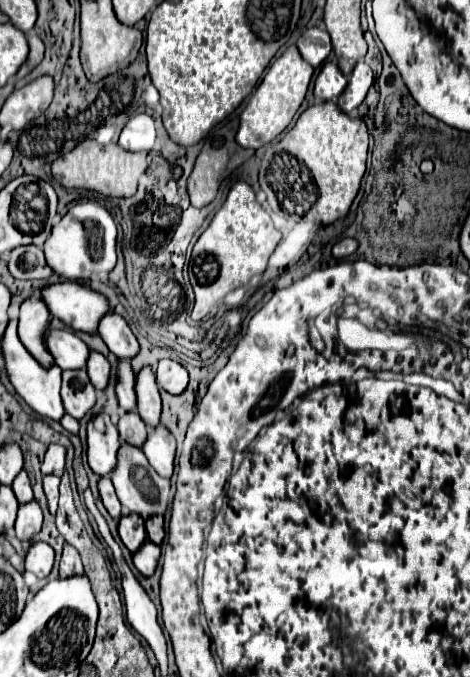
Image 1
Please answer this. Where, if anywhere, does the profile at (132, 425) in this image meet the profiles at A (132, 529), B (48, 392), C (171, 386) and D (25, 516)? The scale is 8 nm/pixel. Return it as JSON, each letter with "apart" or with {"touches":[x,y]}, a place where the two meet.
{"A":"apart","B":"apart","C":"apart","D":"apart"}

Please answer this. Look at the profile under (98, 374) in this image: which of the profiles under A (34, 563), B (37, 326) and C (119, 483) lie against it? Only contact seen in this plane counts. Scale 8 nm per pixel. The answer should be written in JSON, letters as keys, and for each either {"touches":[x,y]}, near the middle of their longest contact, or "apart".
{"A":"apart","B":"apart","C":"apart"}

